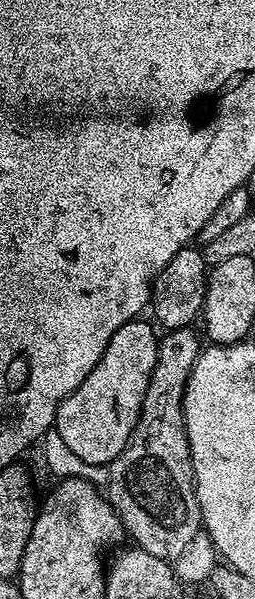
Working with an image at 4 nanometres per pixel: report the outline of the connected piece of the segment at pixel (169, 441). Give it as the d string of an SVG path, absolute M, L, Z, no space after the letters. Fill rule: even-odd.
M179 327L177 331L168 331L163 338L160 339L160 349L158 351L158 357L156 358L156 365L154 367L154 373L150 379L150 385L146 393L144 394L144 401L142 403L142 409L140 410L140 416L136 422L136 428L132 431L130 441L126 445L126 449L122 449L122 453L118 453L118 457L112 463L107 464L106 471L108 471L108 491L106 487L106 495L110 500L111 505L115 511L120 515L121 521L124 523L125 532L133 539L131 542L135 546L142 548L146 553L150 553L154 557L159 559L167 559L174 561L182 554L186 549L186 545L190 544L190 541L194 540L196 534L202 531L202 520L200 517L200 502L196 496L196 479L192 476L192 450L188 444L188 434L186 433L186 425L184 424L184 390L188 384L188 378L190 373L194 369L196 364L196 358L200 356L202 350L202 342L195 335L195 330L192 327Z

